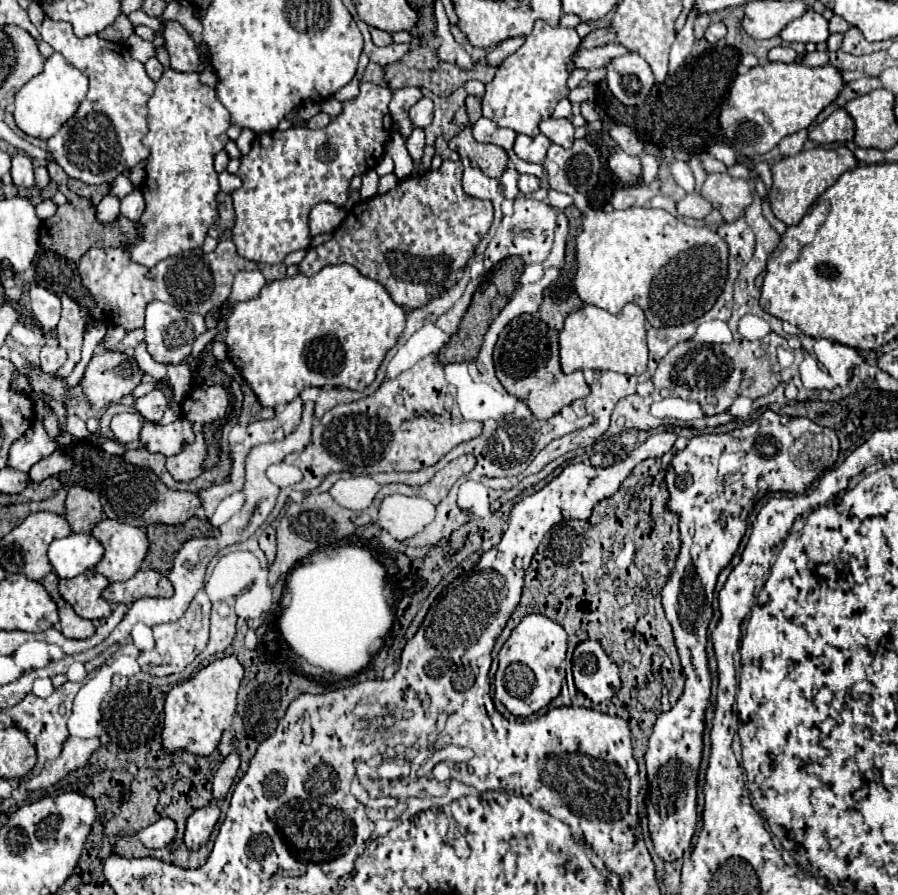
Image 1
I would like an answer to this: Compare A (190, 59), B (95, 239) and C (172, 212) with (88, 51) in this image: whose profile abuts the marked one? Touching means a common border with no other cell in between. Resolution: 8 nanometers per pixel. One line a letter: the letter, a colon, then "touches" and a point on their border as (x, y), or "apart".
A: apart
B: touches (61, 167)
C: touches (148, 122)

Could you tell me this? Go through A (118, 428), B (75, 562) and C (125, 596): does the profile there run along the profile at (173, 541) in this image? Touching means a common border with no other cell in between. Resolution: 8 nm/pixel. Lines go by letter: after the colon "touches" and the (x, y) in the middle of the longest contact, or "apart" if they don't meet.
A: apart
B: apart
C: touches (154, 569)

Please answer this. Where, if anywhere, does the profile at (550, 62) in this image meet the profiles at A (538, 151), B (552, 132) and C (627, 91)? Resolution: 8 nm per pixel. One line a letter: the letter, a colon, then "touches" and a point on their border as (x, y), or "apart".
A: touches (528, 135)
B: touches (541, 122)
C: apart

